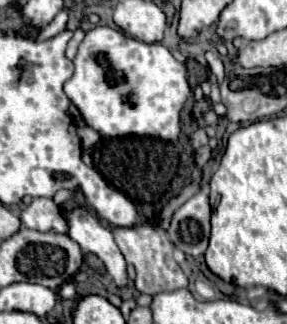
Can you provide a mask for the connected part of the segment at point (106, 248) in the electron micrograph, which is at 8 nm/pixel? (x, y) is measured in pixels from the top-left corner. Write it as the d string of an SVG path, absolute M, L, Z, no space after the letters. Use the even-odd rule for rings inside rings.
M77 207L67 213L69 223L69 237L79 243L83 253L95 253L107 267L107 273L113 281L123 287L127 283L125 273L125 259L119 253L119 247L113 241L113 235L107 227L103 227L97 217L93 217L87 209Z

